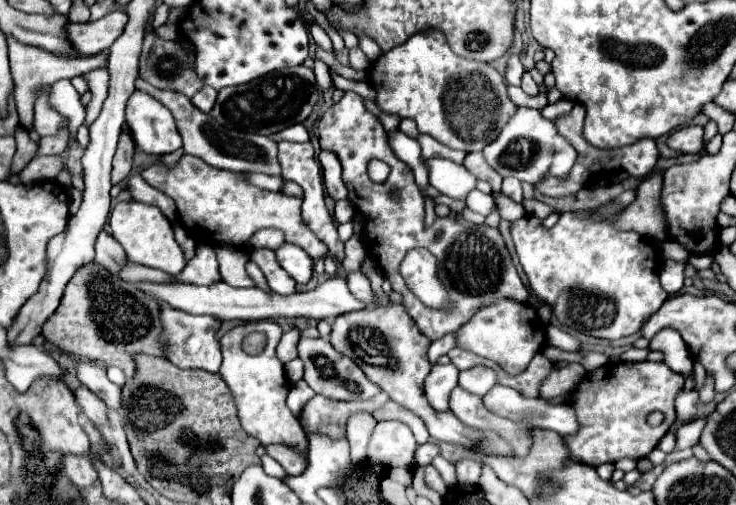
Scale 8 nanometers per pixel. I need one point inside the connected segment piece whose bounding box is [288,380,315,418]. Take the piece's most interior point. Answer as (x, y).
(301, 393)

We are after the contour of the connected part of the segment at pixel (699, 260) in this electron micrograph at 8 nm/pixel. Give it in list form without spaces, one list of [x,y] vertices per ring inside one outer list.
[[[694,254],[688,258],[688,264],[692,264],[696,270],[704,270],[704,268],[710,268],[712,266],[712,256],[708,254]]]

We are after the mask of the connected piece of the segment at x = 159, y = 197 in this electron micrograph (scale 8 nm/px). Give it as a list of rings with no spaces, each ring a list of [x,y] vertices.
[[[132,174],[128,180],[128,192],[136,202],[144,202],[144,204],[152,204],[158,206],[162,210],[162,214],[170,220],[170,222],[178,222],[178,212],[176,212],[176,204],[174,200],[170,200],[166,194],[158,192],[156,188],[152,188],[150,184],[146,184],[146,180],[140,174]]]

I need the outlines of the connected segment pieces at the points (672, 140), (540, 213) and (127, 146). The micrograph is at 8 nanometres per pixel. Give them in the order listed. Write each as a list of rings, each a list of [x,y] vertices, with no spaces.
[[[684,126],[676,132],[672,132],[668,136],[666,144],[676,152],[698,154],[698,152],[702,152],[702,134],[704,134],[702,126]]]
[[[534,198],[532,200],[524,200],[522,204],[524,204],[526,212],[532,214],[532,216],[536,216],[536,218],[546,218],[546,216],[550,216],[554,212],[554,208],[550,208],[548,204],[542,204],[542,202],[534,200]]]
[[[122,132],[120,142],[118,142],[118,150],[116,150],[116,156],[114,156],[112,184],[120,184],[122,180],[128,178],[128,174],[132,170],[132,156],[134,156],[134,144],[132,144],[130,136]]]

